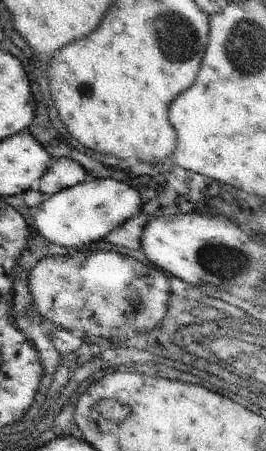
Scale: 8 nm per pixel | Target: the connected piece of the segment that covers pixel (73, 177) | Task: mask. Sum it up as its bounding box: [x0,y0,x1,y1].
[40,158,90,195]

